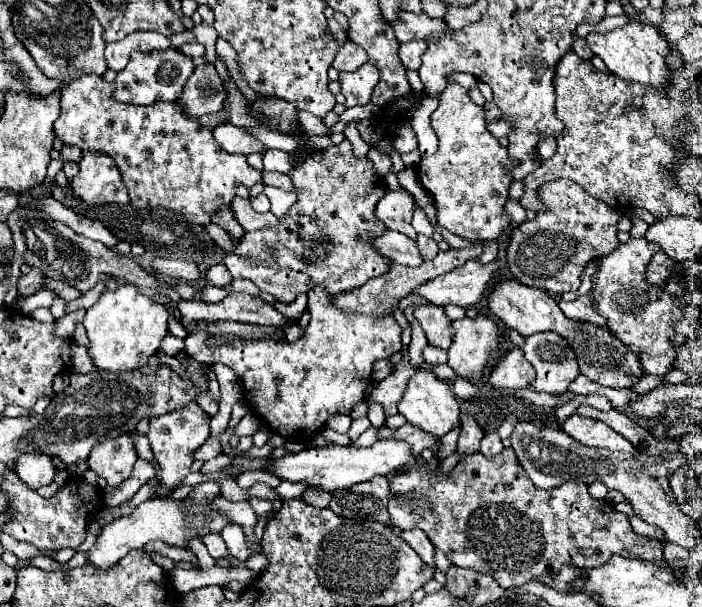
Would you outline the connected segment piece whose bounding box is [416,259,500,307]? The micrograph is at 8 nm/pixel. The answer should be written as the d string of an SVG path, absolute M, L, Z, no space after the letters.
M478 259L466 261L458 269L444 273L442 277L436 277L432 281L426 281L416 289L416 293L426 297L432 305L448 305L448 303L460 307L476 305L482 299L490 279L498 269L500 269L498 261L486 265L480 263Z

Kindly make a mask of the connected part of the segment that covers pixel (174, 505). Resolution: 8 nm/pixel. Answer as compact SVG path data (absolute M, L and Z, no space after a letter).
M156 497L146 503L140 503L130 515L122 515L118 519L108 521L108 525L102 527L102 533L96 541L96 545L88 551L88 561L102 569L112 567L118 563L130 549L142 549L142 545L150 541L164 541L166 545L178 545L188 547L188 541L194 537L202 537L206 533L220 533L222 527L230 525L222 513L214 511L214 499L204 501L190 501L186 499L174 499L174 497Z

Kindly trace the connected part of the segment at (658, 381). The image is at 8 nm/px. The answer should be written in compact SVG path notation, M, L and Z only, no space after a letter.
M642 375L640 381L632 389L638 391L640 395L646 395L646 393L650 393L652 389L656 389L660 385L664 385L664 377L646 377L646 375Z

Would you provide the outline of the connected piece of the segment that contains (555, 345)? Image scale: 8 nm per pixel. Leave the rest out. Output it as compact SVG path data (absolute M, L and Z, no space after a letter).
M536 333L530 339L526 339L524 347L526 351L526 361L530 361L536 369L536 379L530 383L530 387L538 393L546 391L550 395L560 395L568 389L568 385L578 377L578 363L576 363L576 355L572 351L572 347L558 337L556 333Z

